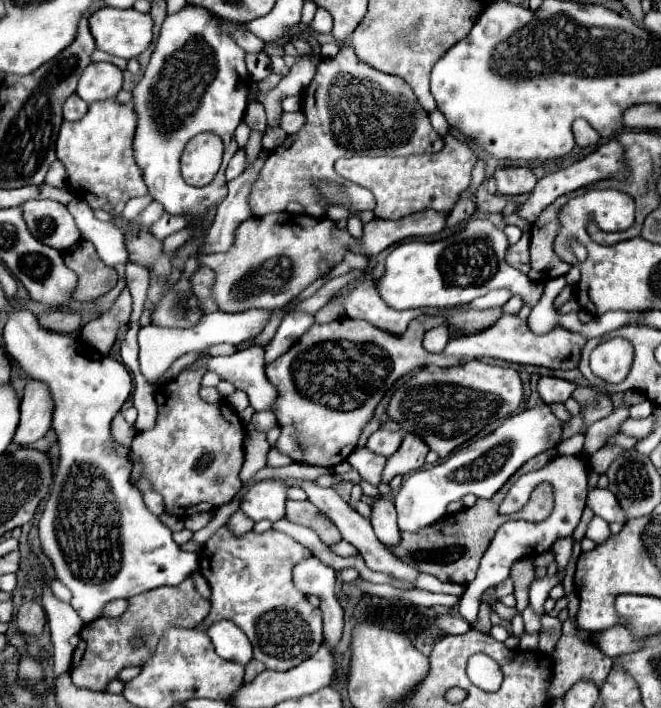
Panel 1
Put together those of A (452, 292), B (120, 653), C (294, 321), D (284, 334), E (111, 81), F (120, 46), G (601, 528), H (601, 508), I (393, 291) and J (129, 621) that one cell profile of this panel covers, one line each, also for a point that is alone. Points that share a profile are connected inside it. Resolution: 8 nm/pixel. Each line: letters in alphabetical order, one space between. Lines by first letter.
A I
B J
C D
E
F
G
H

